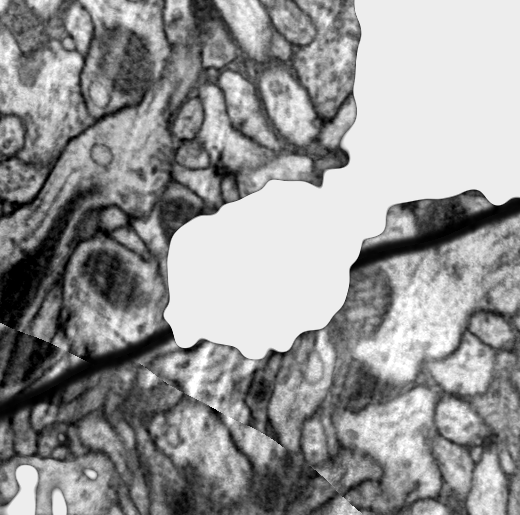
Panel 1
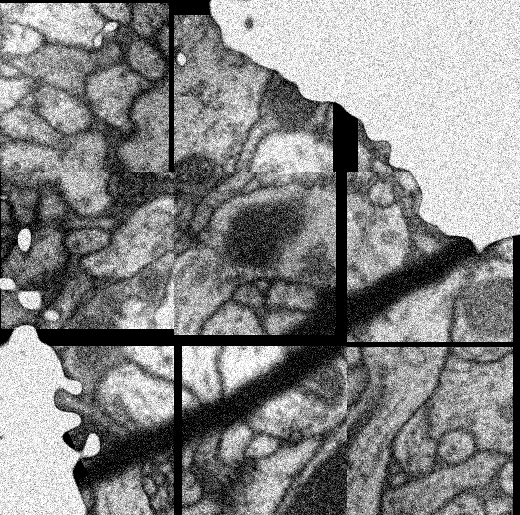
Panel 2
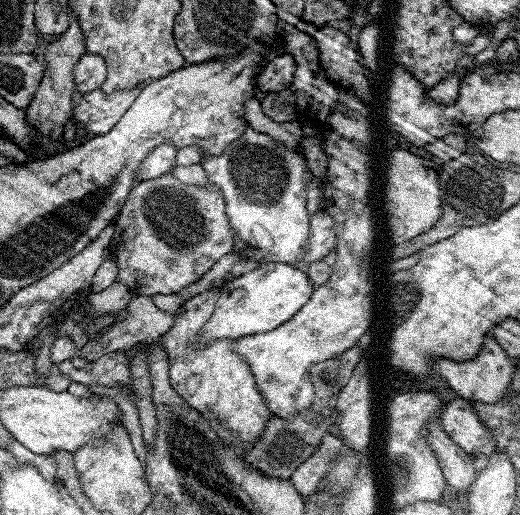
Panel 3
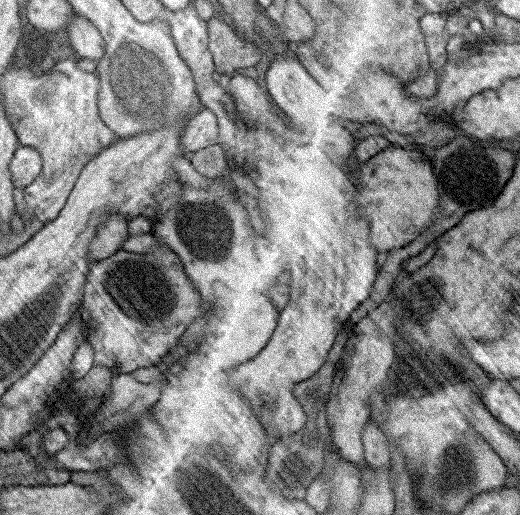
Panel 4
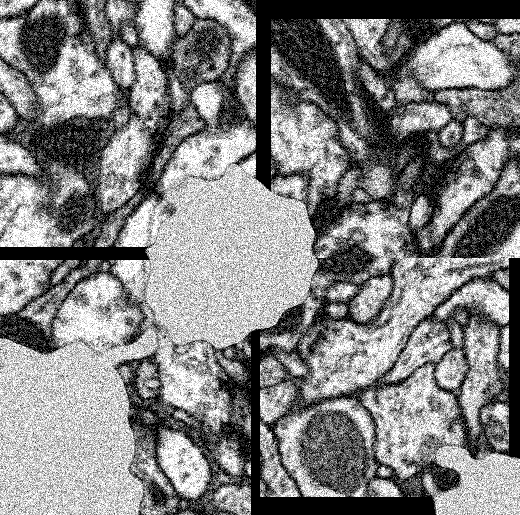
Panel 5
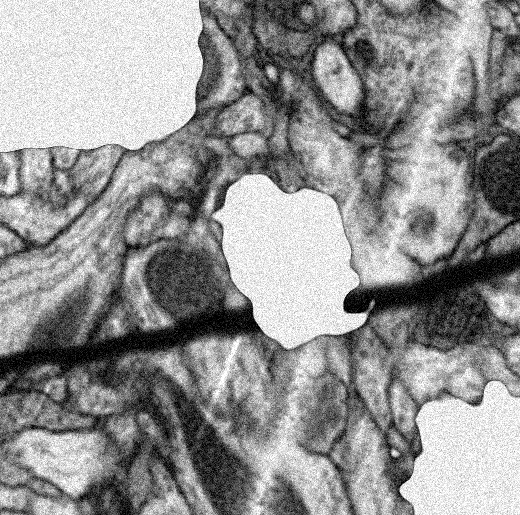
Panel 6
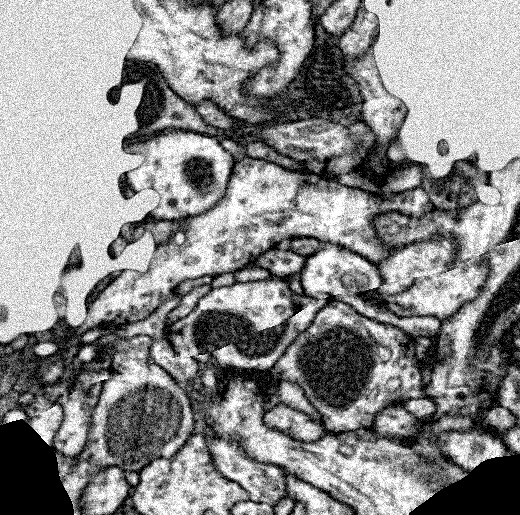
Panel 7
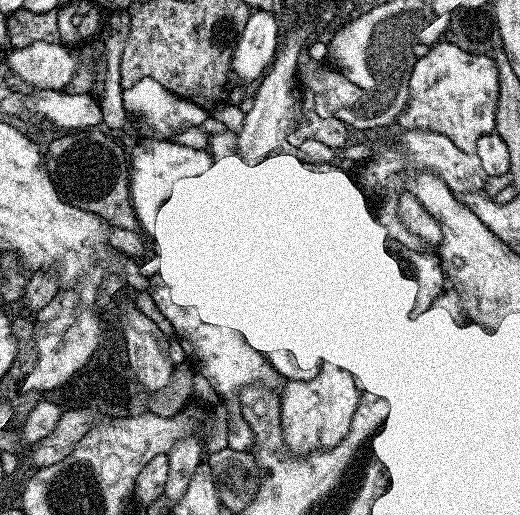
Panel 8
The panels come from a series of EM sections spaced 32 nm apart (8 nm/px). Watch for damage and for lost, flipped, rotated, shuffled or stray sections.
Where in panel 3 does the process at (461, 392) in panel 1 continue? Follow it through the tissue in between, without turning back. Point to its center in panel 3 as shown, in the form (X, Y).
(485, 379)

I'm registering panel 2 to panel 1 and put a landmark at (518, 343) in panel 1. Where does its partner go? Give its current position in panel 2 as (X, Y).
(124, 34)

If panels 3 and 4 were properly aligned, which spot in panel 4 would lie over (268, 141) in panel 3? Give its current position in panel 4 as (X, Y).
(207, 198)

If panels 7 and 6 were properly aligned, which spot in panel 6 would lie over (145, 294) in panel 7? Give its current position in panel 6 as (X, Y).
(312, 149)

